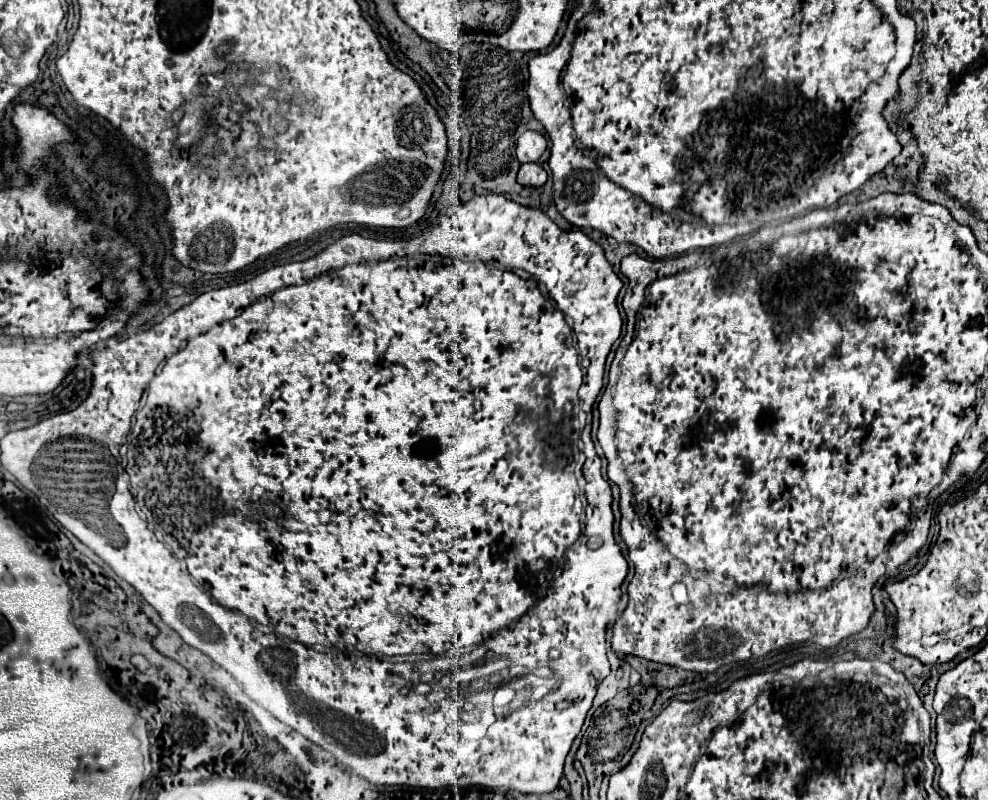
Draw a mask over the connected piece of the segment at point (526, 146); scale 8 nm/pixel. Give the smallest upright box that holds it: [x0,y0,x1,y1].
[516,131,548,163]

